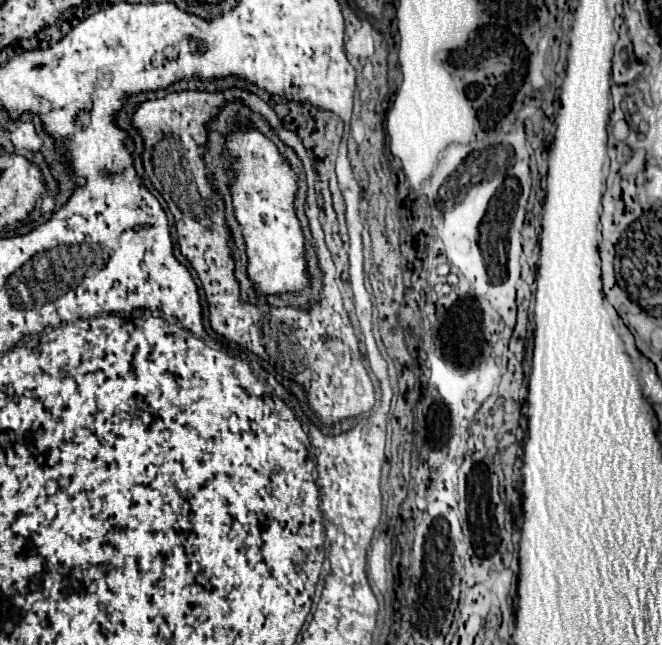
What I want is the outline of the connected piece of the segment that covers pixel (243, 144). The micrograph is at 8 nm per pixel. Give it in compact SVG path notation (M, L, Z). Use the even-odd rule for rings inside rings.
M237 128L225 136L225 150L231 156L231 170L235 174L233 184L229 186L235 218L243 232L243 244L247 254L247 276L253 282L253 290L259 296L281 296L285 292L301 292L311 284L307 276L307 260L305 260L305 236L299 218L295 216L295 192L297 192L297 174L283 160L279 148L255 128Z

